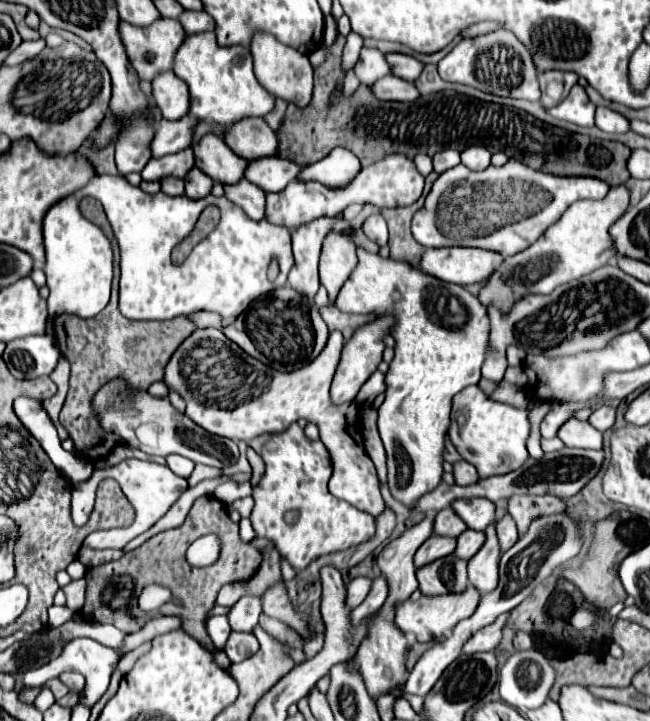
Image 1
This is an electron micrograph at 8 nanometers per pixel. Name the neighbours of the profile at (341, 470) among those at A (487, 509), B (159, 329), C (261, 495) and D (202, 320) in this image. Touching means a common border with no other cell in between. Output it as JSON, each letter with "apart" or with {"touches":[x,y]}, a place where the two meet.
{"A":"apart","B":{"touches":[173,352]},"C":{"touches":[329,489]},"D":{"touches":[209,326]}}

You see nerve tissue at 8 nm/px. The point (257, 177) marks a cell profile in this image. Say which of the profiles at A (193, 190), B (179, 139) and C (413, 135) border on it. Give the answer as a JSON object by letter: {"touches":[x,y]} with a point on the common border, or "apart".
{"A":"apart","B":"apart","C":{"touches":[289,160]}}

